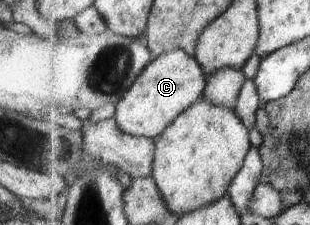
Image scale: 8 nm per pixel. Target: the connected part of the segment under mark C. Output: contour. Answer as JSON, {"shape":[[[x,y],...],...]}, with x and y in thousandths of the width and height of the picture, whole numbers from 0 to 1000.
{"shape":[[[590,218],[500,258],[458,316],[413,413],[371,467],[381,564],[413,600],[503,618],[603,484],[655,436],[668,373],[652,293]]]}

